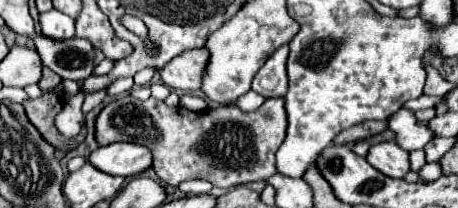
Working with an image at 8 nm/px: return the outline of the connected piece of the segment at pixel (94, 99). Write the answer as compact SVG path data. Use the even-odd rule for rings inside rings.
M107 88L90 95L86 95L84 104L82 105L82 111L84 114L91 111L94 107L99 105L107 95Z

